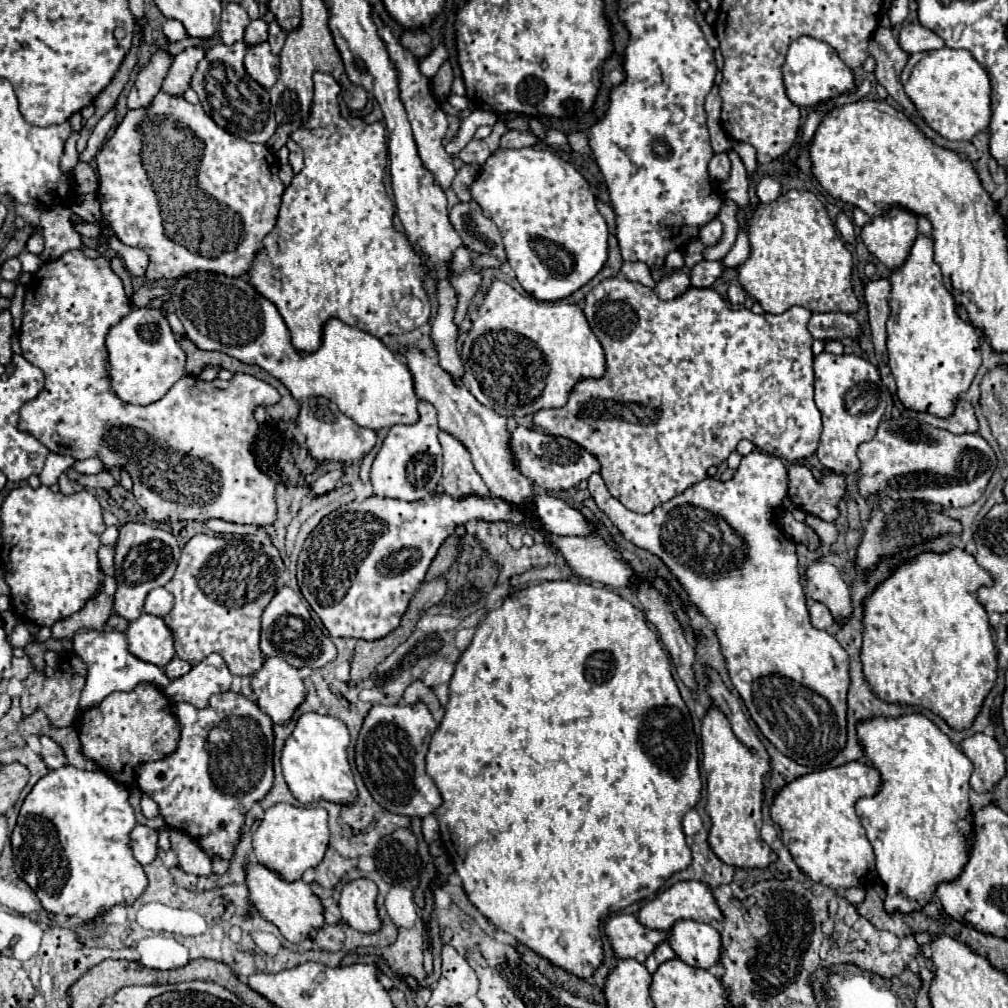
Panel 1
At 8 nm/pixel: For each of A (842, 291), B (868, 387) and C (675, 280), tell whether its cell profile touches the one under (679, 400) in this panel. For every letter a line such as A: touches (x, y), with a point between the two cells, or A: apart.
A: touches (789, 308)
B: touches (815, 405)
C: touches (670, 298)

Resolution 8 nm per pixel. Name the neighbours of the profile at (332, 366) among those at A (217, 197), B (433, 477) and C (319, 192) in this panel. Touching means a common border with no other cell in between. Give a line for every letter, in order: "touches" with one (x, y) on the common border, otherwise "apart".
A: touches (210, 271)
B: touches (407, 423)
C: touches (322, 326)

